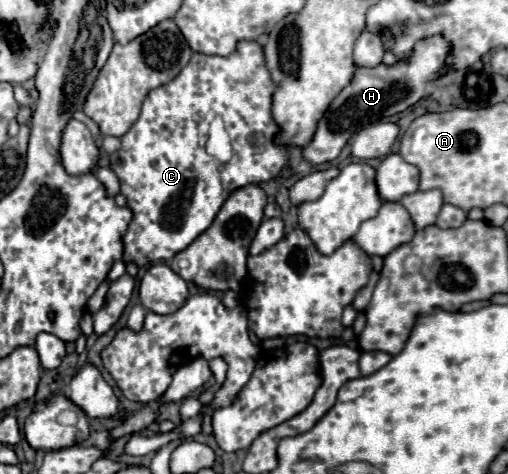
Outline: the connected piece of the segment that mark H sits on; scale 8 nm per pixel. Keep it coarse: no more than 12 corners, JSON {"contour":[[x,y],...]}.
{"contour":[[442,36],[412,58],[358,68],[302,148],[312,166],[424,96],[448,66]]}

